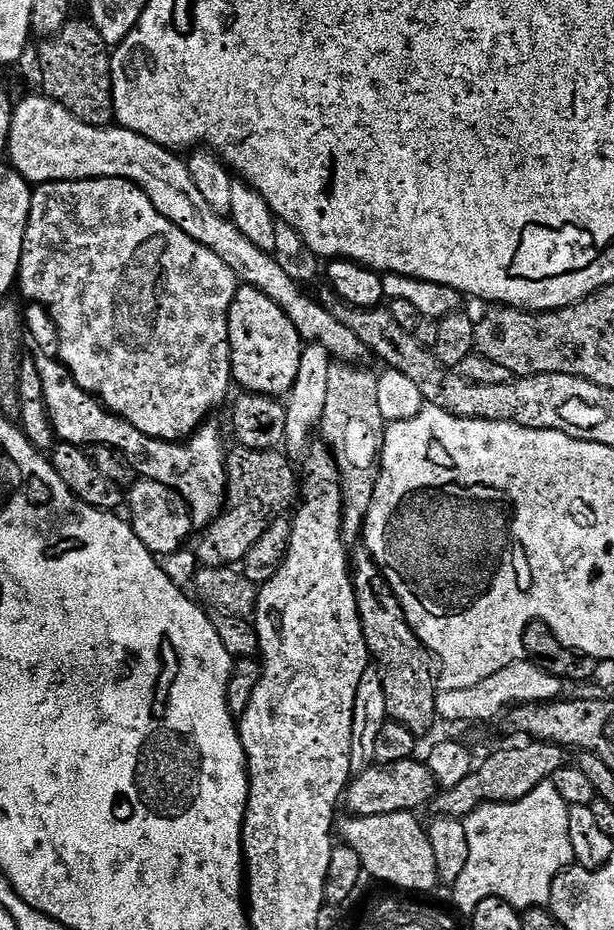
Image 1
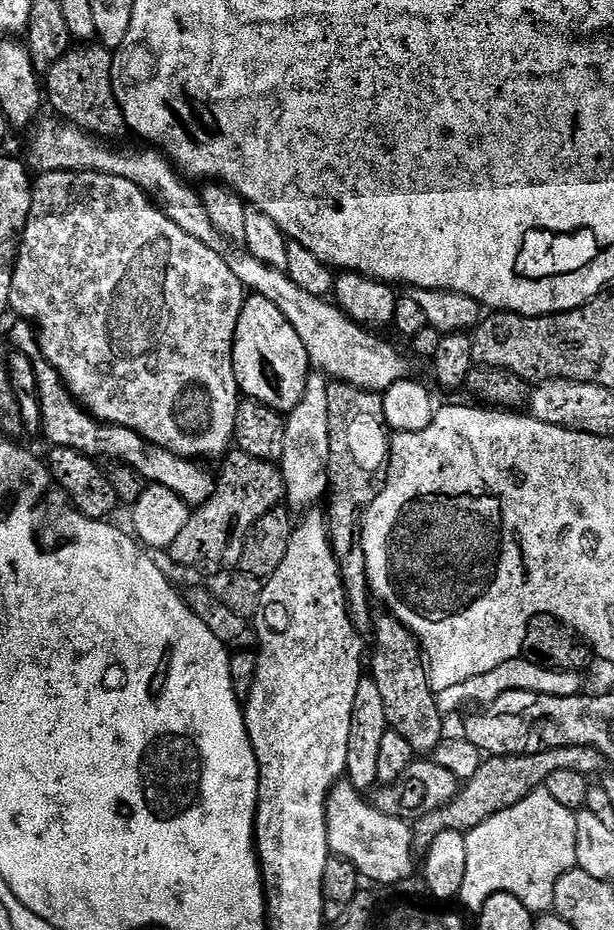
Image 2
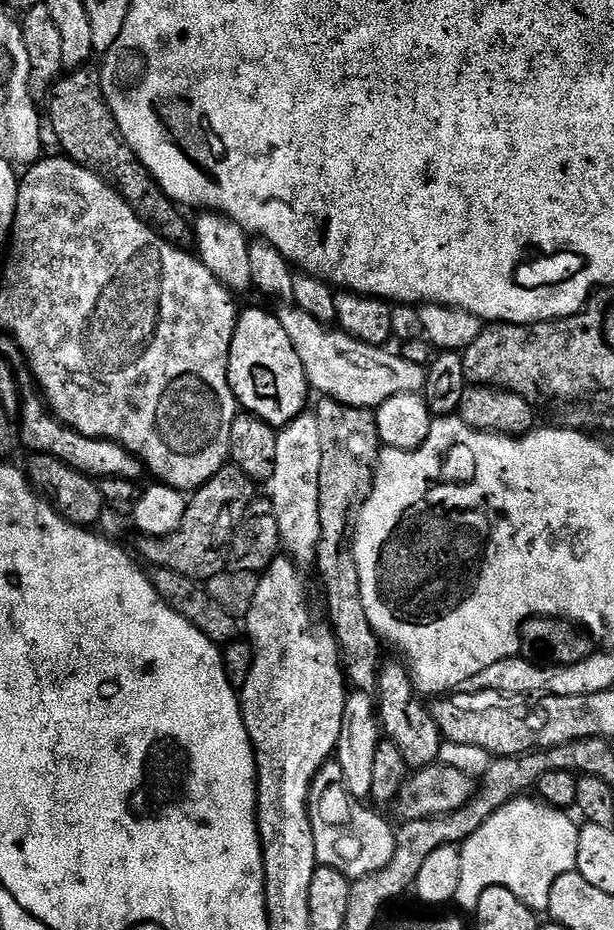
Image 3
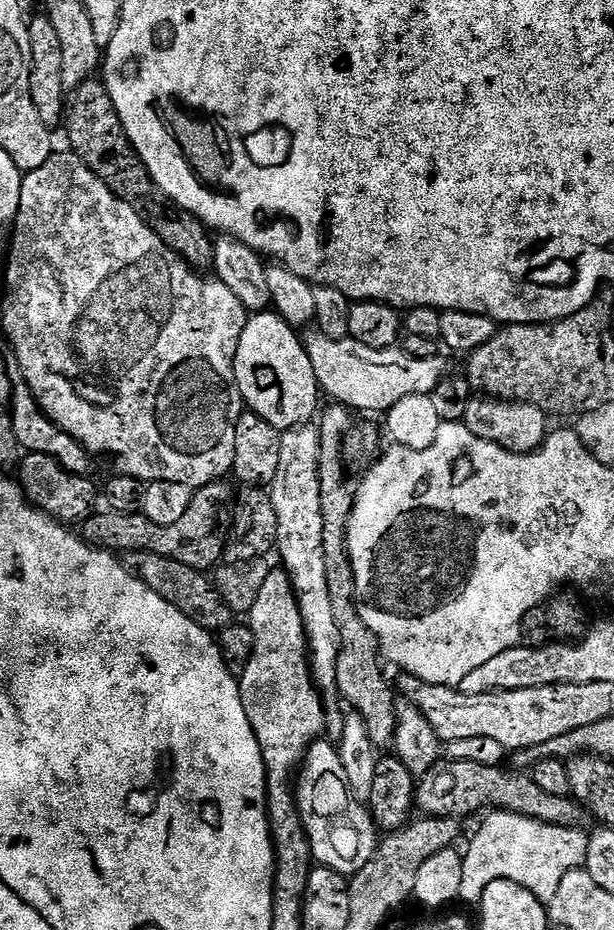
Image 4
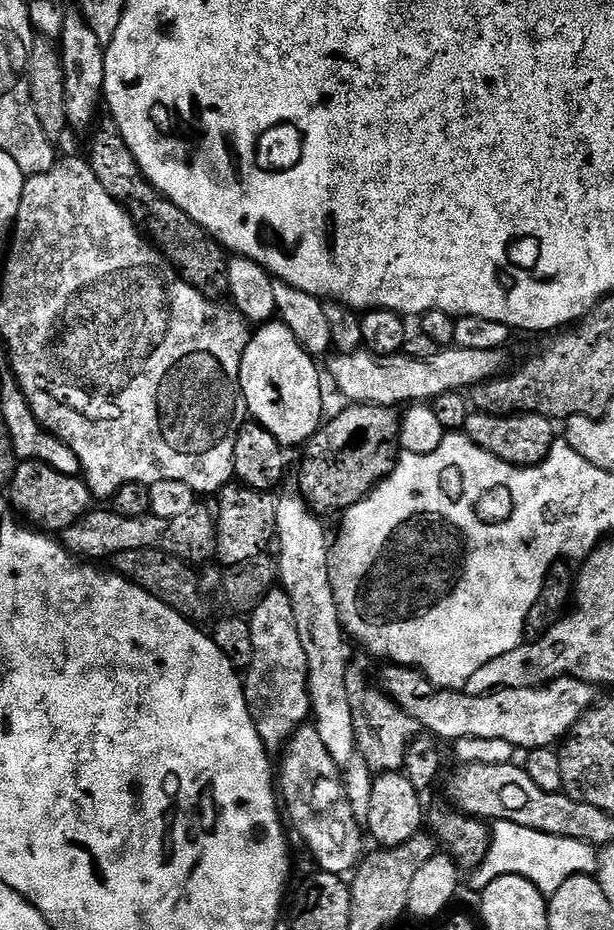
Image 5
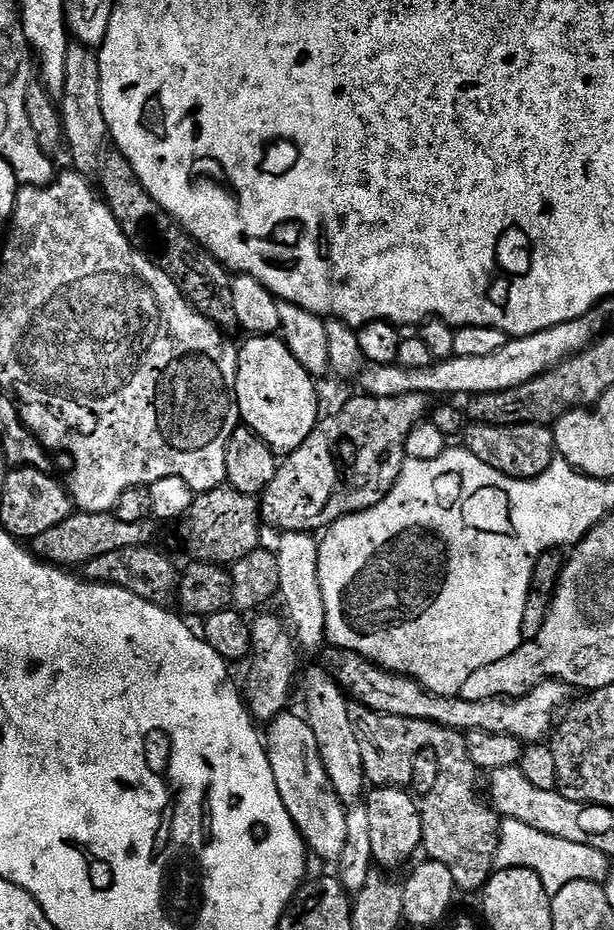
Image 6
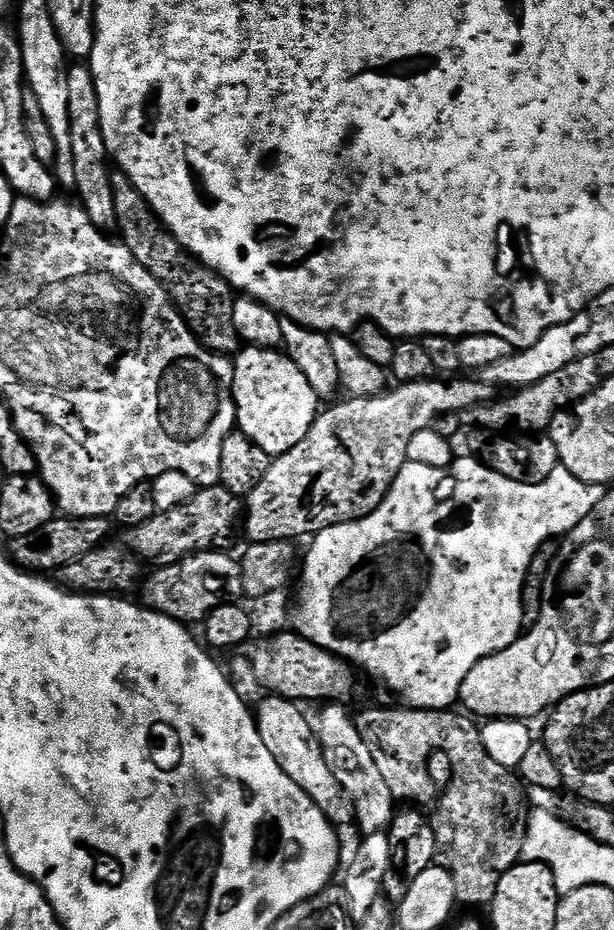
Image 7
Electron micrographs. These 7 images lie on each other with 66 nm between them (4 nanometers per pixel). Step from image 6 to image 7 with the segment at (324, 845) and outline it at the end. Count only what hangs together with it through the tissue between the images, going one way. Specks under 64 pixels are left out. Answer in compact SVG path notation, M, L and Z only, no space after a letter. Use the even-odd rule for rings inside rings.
M265 695L265 700L261 702L260 709L255 709L256 729L258 734L262 734L262 743L266 745L266 750L270 750L270 754L274 754L274 762L278 762L278 766L282 768L289 779L293 780L299 786L308 798L315 803L323 804L328 800L334 800L340 795L340 787L336 779L332 776L332 771L326 766L326 758L324 757L324 749L321 748L320 742L317 740L317 729L314 727L313 721L308 721L304 717L304 712L299 703L295 700L287 700L282 696Z

